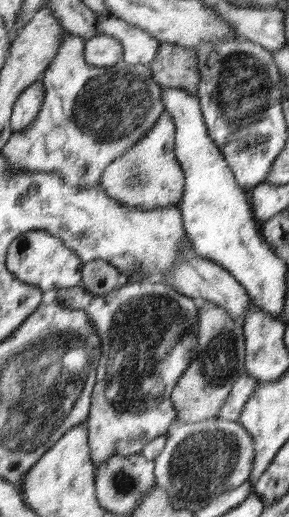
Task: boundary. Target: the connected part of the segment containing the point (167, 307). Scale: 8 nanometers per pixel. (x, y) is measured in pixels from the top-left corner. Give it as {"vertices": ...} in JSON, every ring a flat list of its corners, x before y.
{"vertices":[[153,279,145,281,131,282,127,285,121,286,119,289,105,294,104,296,93,293,85,288,69,287,58,290,57,300,65,302,74,310,87,310,92,317,92,322,96,325,96,328,100,331,102,340,104,341,104,348,102,349,101,363,99,363,98,383,93,396,93,413,89,416,87,421,88,428,90,429,91,447,92,447,92,460,99,464,105,463,108,459,111,459,114,455,137,455,143,453,145,446,149,445,157,437,166,435,172,430,176,423,176,409,172,401,171,395,173,389,176,388,177,383,180,381,180,377,184,375,185,371,188,371,189,365,196,359,198,349,200,348,200,309,202,303,194,297,187,297,183,293,179,293,176,289,173,289,170,285,161,281,154,281]]}

